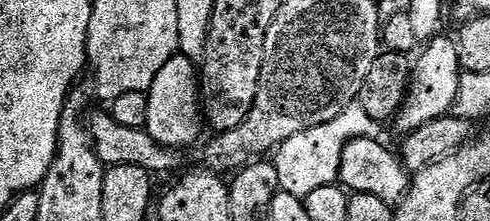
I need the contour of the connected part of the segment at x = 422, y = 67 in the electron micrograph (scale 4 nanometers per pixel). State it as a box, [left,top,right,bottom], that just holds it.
[391,35,462,137]

